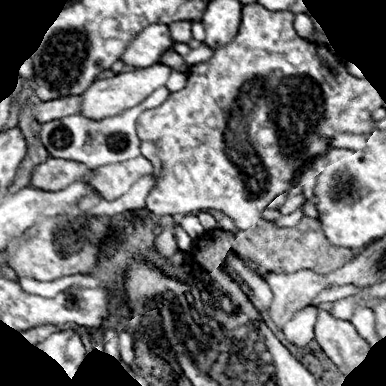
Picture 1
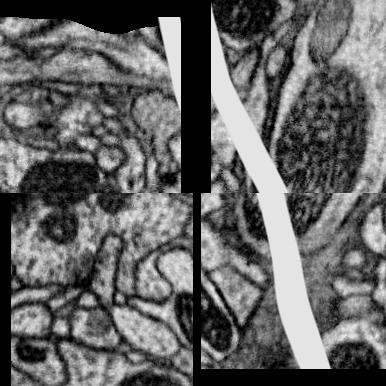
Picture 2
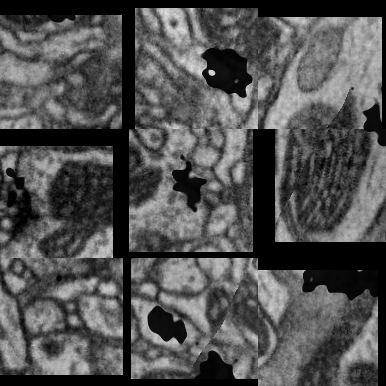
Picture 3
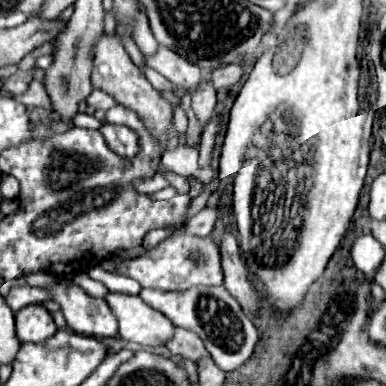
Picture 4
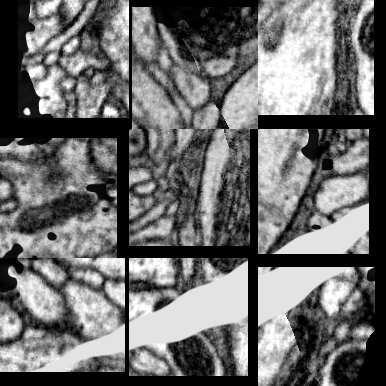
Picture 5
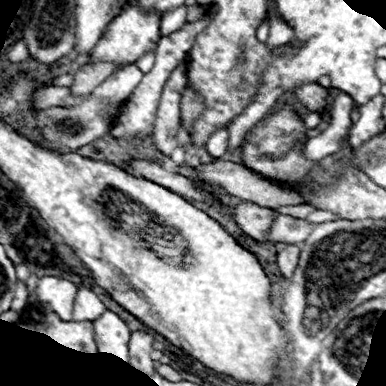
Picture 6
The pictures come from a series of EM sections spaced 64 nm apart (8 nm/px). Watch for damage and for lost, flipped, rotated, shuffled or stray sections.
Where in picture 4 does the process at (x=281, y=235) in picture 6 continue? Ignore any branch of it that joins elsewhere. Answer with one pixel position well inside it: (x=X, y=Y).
(x=186, y=76)

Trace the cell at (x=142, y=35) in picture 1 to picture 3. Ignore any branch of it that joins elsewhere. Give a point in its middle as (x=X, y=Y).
(x=101, y=317)

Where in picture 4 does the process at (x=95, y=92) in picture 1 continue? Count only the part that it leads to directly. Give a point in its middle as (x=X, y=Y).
(x=148, y=327)

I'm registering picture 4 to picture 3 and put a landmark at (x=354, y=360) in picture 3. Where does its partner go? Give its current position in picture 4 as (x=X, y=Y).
(x=334, y=361)

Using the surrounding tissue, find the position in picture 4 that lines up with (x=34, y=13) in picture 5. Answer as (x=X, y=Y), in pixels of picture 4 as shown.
(x=2, y=26)

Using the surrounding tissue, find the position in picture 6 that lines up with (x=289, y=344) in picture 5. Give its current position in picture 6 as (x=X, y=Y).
(x=64, y=229)

